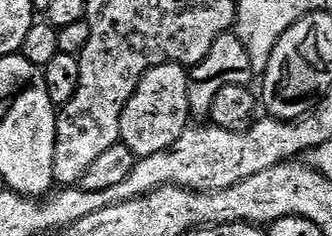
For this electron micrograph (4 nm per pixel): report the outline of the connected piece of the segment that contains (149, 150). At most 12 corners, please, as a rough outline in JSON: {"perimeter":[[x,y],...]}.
{"perimeter":[[159,65],[120,116],[137,158],[166,151],[189,128],[188,73]]}

